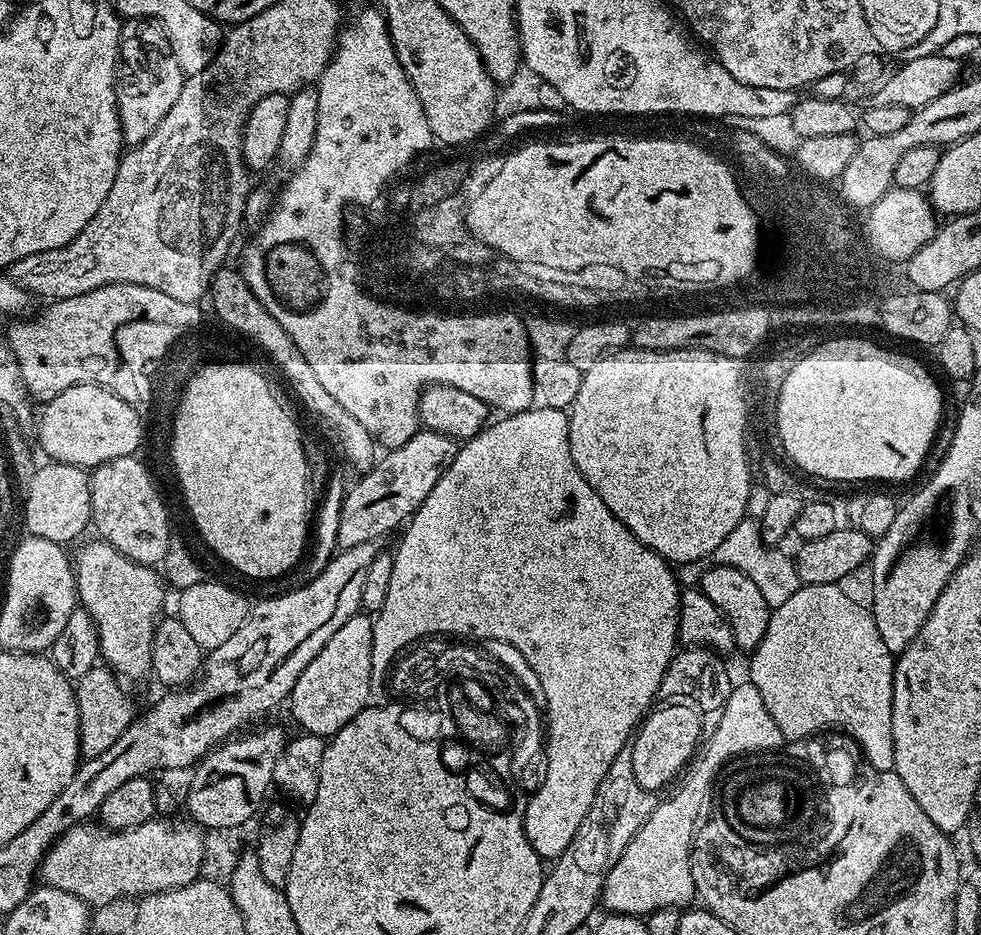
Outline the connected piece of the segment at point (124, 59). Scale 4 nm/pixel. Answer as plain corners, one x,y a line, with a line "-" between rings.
149,16
128,18
121,23
118,49
119,71
116,74
116,109
120,115
120,129
128,146
141,144
170,114
170,106
178,102
185,82
184,71
174,58
162,22

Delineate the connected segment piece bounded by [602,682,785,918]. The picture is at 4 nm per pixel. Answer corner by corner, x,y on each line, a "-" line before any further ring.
750,682
737,683
728,696
718,728
712,736
707,737
708,749
704,753
701,751
695,763
687,769
688,777
684,776
679,781
680,789
669,800
662,801
657,808
655,805
645,815
644,825
637,830
622,858
618,858
618,862
610,870
602,893
603,907
608,907
607,911
612,914
644,918
657,908
680,910
691,905
697,899
696,887
692,881
692,837
701,819
700,811
703,810
708,795
711,792
713,795
716,771
720,764
727,765
745,754
776,750
779,749
776,748
779,744
784,743
782,730
778,730
778,722
770,718
770,710
766,710
762,694
758,694
758,690

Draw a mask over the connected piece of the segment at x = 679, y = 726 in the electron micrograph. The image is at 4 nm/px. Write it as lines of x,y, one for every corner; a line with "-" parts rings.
668,702
662,706
656,710
654,708
644,718
630,746
631,769
634,770
635,781
647,792
654,792
673,779
674,782
679,777
678,772
682,772
693,759
698,740
702,738
701,713
693,705

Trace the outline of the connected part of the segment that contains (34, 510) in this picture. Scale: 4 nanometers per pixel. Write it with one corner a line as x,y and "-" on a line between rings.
46,462
33,471
27,481
28,492
24,504
24,522
27,533
46,538
58,545
78,537
91,523
92,503
90,502
89,473
83,468
70,464

